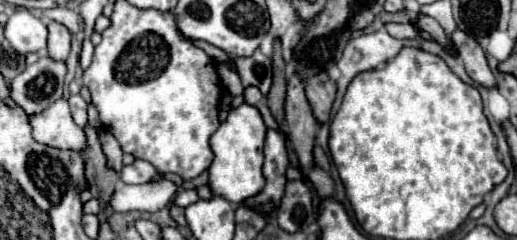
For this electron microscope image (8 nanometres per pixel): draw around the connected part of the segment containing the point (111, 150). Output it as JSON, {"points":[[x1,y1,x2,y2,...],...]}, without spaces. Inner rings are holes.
{"points":[[101,132,101,134,99,134,99,140,101,140,101,146,103,146,103,154,105,154,105,158,107,158,107,166,113,168,113,170,119,174,121,168,123,168,123,164,121,164,123,152,121,152,117,140,115,140,113,134,109,134,109,132]]}

